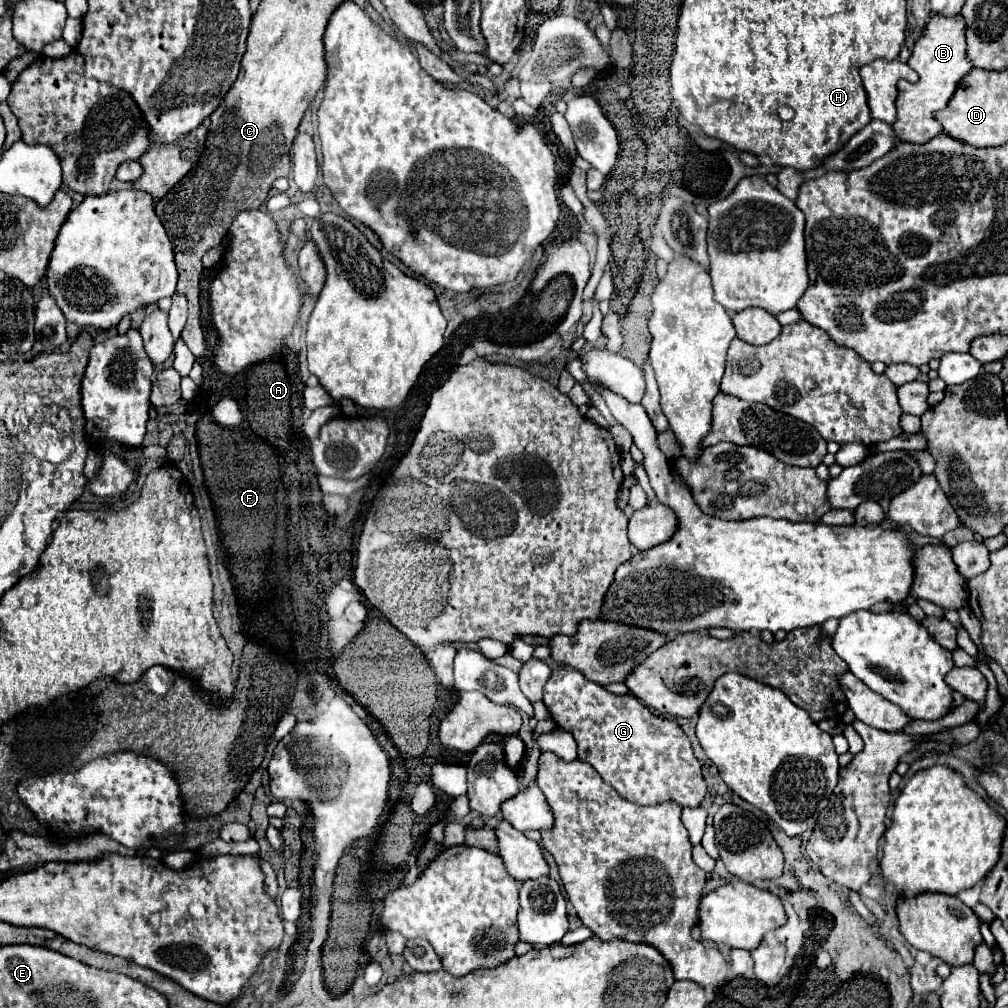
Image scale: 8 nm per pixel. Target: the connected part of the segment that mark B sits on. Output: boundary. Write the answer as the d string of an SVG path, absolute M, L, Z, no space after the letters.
M962 13L954 17L930 17L928 25L922 29L920 39L914 43L908 65L918 73L920 79L916 83L904 79L898 83L898 121L894 123L894 129L902 141L924 143L930 141L936 133L942 133L942 125L934 119L934 111L948 105L958 81L972 71L972 63L966 55L966 21Z

